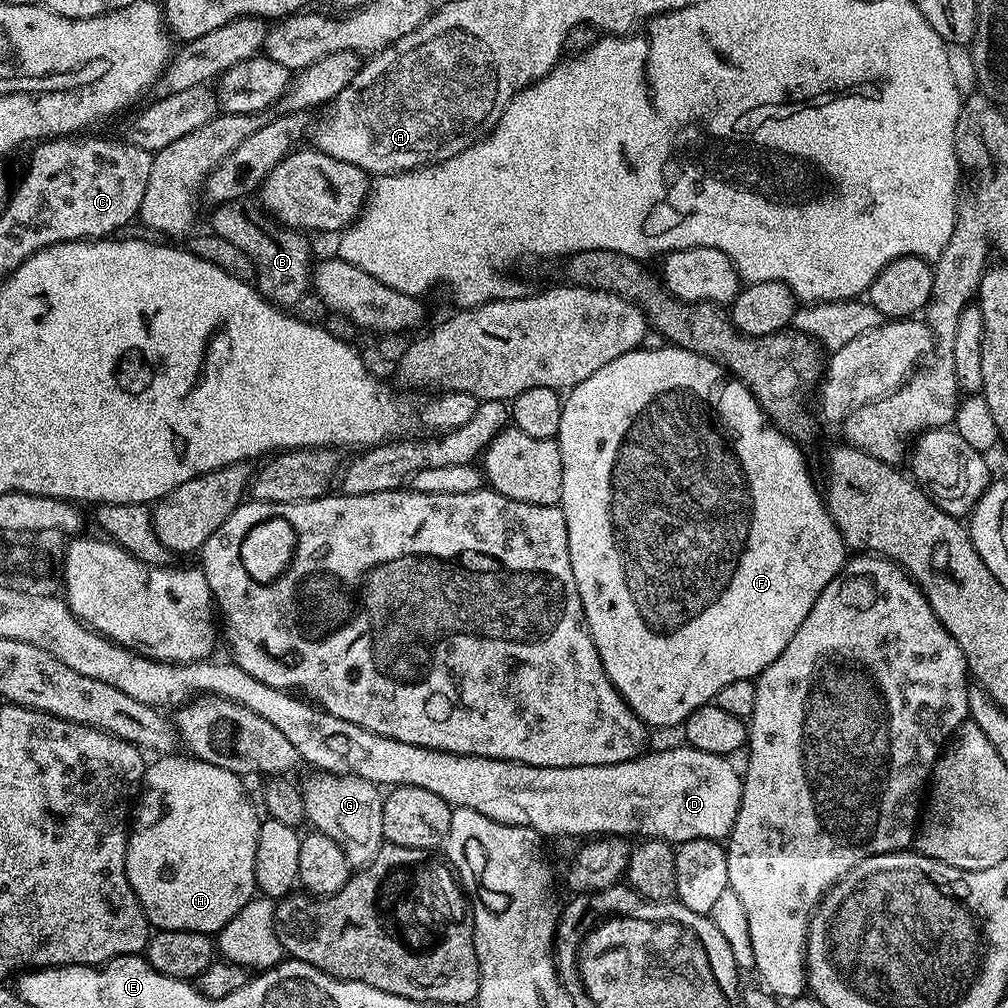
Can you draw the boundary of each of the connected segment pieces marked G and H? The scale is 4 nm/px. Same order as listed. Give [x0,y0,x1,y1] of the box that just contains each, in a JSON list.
[[302,775,386,870],[126,754,261,934]]

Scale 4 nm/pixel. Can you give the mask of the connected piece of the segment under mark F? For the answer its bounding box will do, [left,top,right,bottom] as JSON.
[555,346,845,730]

